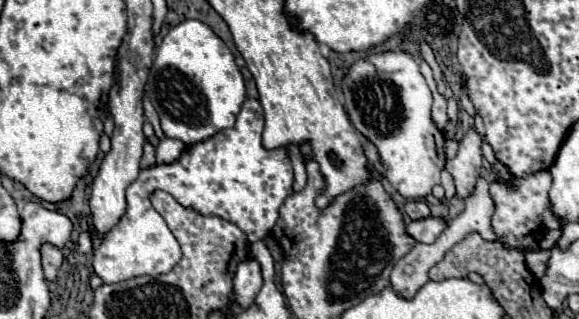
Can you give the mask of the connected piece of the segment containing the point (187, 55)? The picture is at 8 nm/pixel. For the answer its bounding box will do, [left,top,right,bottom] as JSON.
[147,20,245,146]

